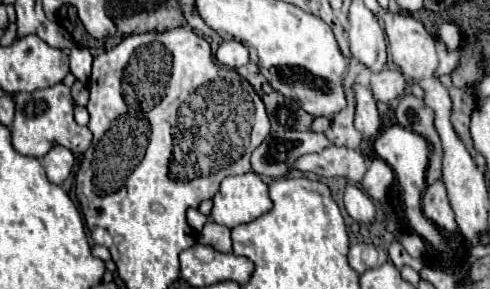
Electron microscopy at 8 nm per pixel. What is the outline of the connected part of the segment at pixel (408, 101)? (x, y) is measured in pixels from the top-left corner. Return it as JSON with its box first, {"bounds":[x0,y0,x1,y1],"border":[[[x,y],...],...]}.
{"bounds":[396,94,442,184],"border":[[[408,94],[404,98],[400,98],[398,106],[396,106],[396,118],[398,124],[424,136],[430,144],[430,172],[426,172],[426,182],[432,184],[440,178],[442,172],[442,144],[440,144],[440,136],[434,128],[434,116],[432,116],[432,108],[428,108],[424,104],[424,100]]]}

